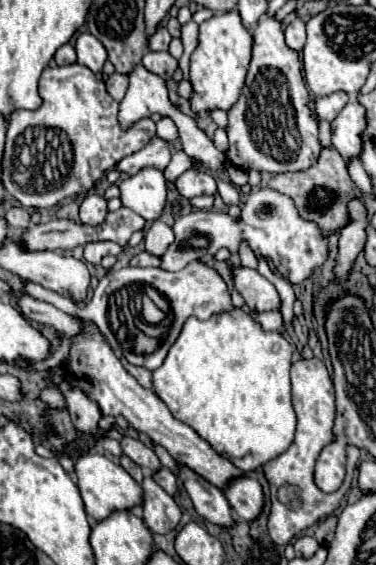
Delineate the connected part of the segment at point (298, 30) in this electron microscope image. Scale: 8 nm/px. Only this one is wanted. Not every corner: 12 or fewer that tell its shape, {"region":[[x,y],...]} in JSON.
{"region":[[295,20],[285,28],[287,48],[301,52],[305,22]]}

